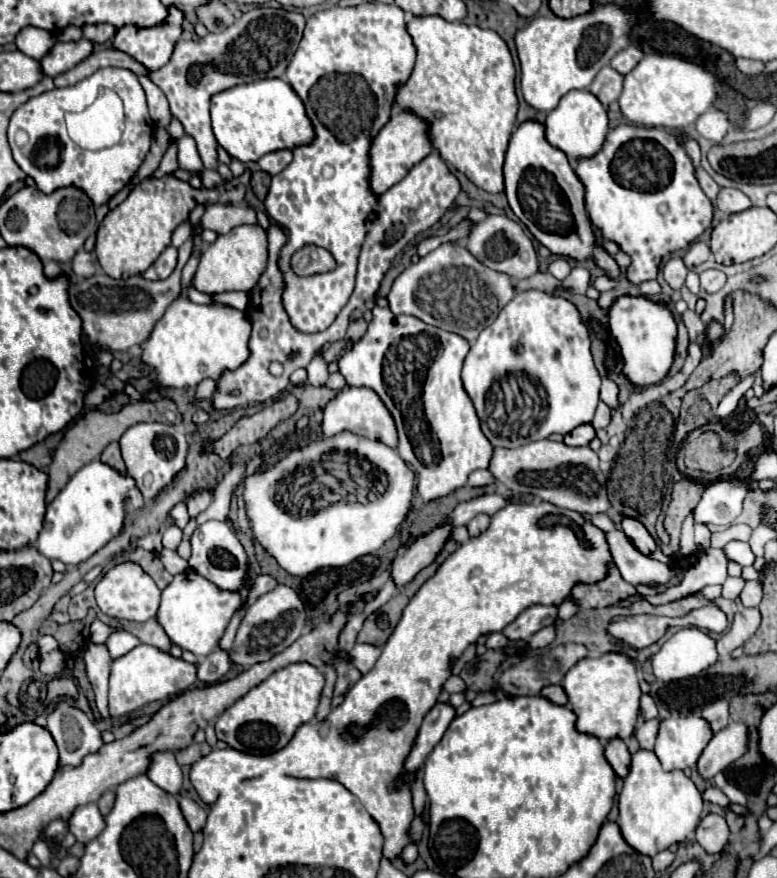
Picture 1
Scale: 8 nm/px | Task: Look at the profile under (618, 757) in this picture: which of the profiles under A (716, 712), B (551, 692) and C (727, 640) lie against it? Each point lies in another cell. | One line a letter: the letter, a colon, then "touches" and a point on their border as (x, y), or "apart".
A: apart
B: apart
C: apart

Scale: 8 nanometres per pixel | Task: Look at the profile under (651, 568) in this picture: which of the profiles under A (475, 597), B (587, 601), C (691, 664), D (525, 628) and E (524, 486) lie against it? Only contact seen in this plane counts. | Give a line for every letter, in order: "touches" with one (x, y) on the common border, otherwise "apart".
A: touches (603, 532)
B: touches (624, 578)
C: apart
D: apart
E: touches (596, 513)

